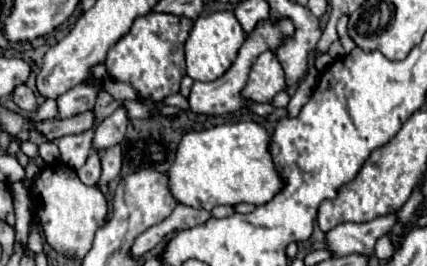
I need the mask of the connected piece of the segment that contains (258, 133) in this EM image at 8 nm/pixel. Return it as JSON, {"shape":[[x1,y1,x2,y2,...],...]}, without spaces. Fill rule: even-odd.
{"shape":[[252,120,188,132,176,150,176,160,168,174,170,192,174,192,180,204,204,210,222,204,236,206,240,202,262,206,284,188,284,180,274,166,270,144,272,136,266,126]]}

